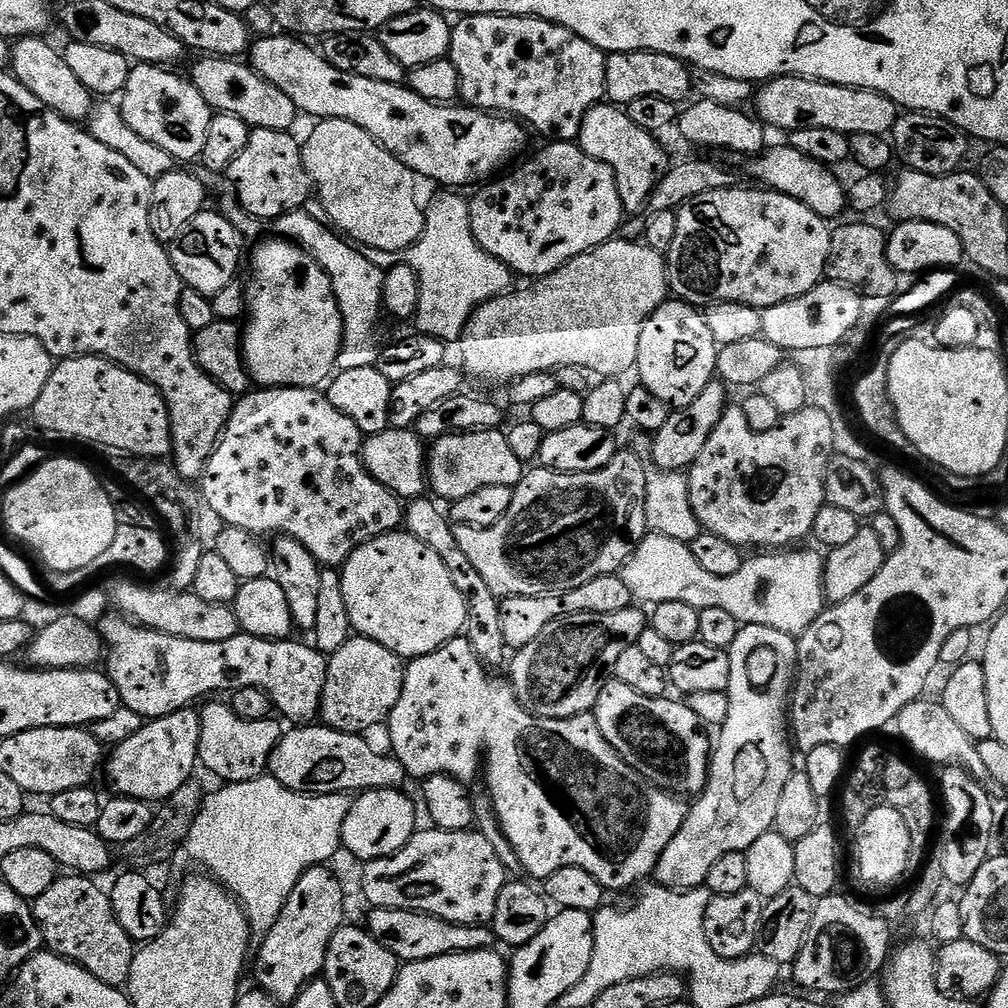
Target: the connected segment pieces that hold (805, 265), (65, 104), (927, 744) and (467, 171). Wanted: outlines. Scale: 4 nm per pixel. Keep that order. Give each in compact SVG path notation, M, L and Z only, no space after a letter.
M733 186L723 188L722 190L710 190L706 194L698 194L698 198L686 202L676 212L678 231L674 234L674 246L670 246L670 250L666 253L668 287L675 299L683 300L685 304L693 306L738 302L739 304L748 304L751 308L763 310L770 306L778 306L787 300L798 298L802 294L809 292L812 288L815 288L817 284L825 279L828 271L828 262L832 259L833 225L825 220L824 217L814 214L814 210L810 210L810 206L806 206L800 200L790 198L781 192L765 190L760 186L752 187L756 188L739 188L739 186Z
M22 36L12 44L11 75L15 76L26 90L30 90L50 110L54 110L64 119L73 122L87 121L92 115L94 97L91 92L74 78L70 66L66 66L63 51L58 47L51 48L40 36Z
M921 698L910 702L910 706L906 706L895 718L894 728L900 731L900 736L921 756L924 760L929 760L932 764L940 764L939 766L959 766L965 768L971 776L977 780L984 782L989 779L988 771L982 762L982 757L978 755L976 749L977 741L970 739L966 734L966 730L962 730L954 722L954 718L950 718L950 714L946 714L943 703L936 704L929 698Z
M292 34L261 36L251 45L250 67L262 78L266 78L266 82L278 86L278 90L282 90L282 94L286 94L286 98L294 102L297 113L304 115L305 112L308 116L316 116L317 121L349 120L362 126L366 134L380 141L386 151L400 159L417 177L424 179L425 176L436 184L444 184L440 186L448 190L464 190L467 184L479 185L493 174L499 173L507 160L515 161L525 155L524 147L528 144L530 132L519 120L485 112L482 108L456 108L457 106L452 104L435 104L414 94L412 89L404 84L374 82L374 78L346 74L338 70L338 66L330 66L324 55L317 49L315 52L308 44L311 43Z

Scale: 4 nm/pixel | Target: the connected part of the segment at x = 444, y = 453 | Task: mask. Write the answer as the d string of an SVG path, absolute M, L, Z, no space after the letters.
M489 430L487 432L452 432L431 441L426 452L426 484L429 489L437 492L435 495L441 501L451 502L458 498L466 498L466 494L474 494L474 490L482 490L482 486L506 486L515 488L520 482L521 476L526 471L525 465L510 450L510 442L507 435L500 430Z

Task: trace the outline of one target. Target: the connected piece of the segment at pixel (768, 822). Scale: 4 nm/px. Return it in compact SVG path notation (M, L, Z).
M743 625L738 637L728 649L730 658L730 686L728 701L730 714L726 722L719 725L720 744L715 745L708 765L708 784L704 791L691 801L688 817L682 822L678 834L670 838L670 846L660 859L654 873L657 881L679 885L683 878L688 888L698 888L708 883L710 869L722 854L747 852L762 834L773 831L778 814L778 802L782 799L782 786L792 777L792 752L794 744L790 739L790 699L797 666L797 639L783 634L773 627Z

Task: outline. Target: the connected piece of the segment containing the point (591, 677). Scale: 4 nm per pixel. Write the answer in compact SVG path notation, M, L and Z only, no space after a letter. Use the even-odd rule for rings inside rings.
M633 606L614 610L614 614L583 612L550 622L534 642L511 657L510 683L518 703L530 714L547 720L591 713L622 650L639 645L640 635L649 627L649 617L645 613L643 616L639 610Z

